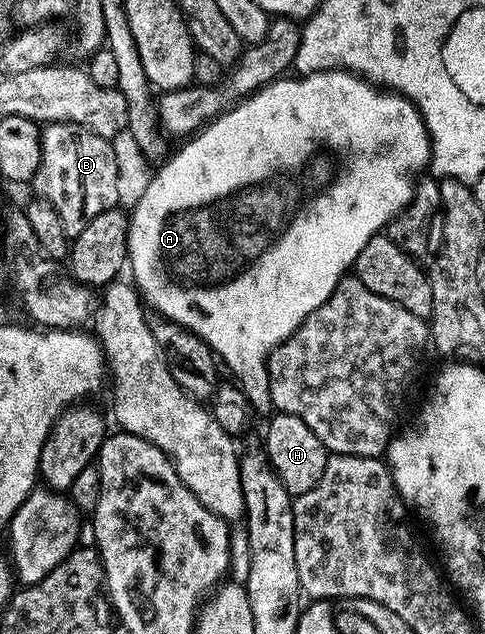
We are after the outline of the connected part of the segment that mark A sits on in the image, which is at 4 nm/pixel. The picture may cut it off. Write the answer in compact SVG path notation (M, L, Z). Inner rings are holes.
M330 69L324 73L287 75L273 81L238 105L231 106L226 113L219 114L214 121L182 143L184 145L175 154L172 152L162 162L164 165L159 170L154 170L144 195L130 210L126 264L139 288L138 296L152 310L155 308L160 318L196 333L207 342L212 350L217 351L222 364L231 368L232 375L236 377L232 378L245 391L254 412L270 414L273 406L267 360L271 353L281 342L292 337L307 317L327 302L329 295L333 295L339 280L348 276L357 255L361 255L361 247L365 247L369 239L380 236L381 231L386 230L412 204L415 185L411 182L411 176L422 169L426 170L431 164L431 133L418 107L409 98L373 85L357 73ZM239 325L247 325L247 345L235 345L231 338L242 335L243 329Z

